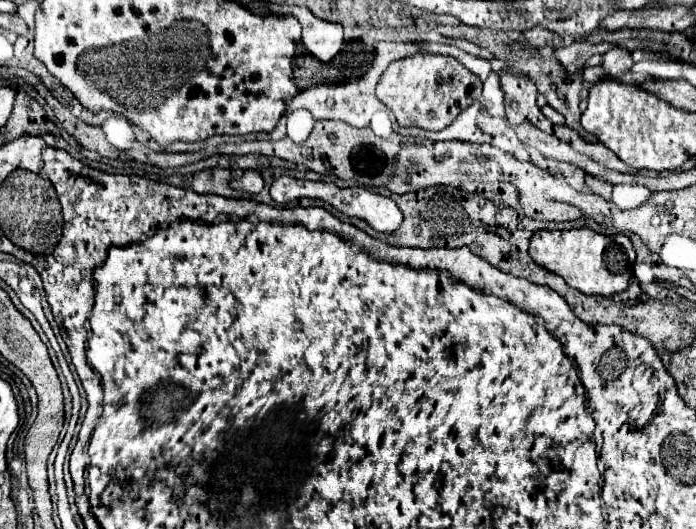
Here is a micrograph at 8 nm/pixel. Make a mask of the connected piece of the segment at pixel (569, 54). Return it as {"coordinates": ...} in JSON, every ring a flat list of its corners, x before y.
{"coordinates":[[570,42,562,48,556,50,556,58,562,62,564,70,568,74,580,72,586,66,586,60,592,54,604,54,610,48,614,48,614,44,588,44,588,42]]}

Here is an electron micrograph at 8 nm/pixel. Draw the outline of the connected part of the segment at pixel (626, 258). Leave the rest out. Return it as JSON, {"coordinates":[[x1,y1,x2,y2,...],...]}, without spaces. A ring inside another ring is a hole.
{"coordinates":[[590,228,540,230,530,240,530,256,542,268,562,276,572,288,598,296,614,296,626,290,636,262,636,252,628,236,604,236]]}

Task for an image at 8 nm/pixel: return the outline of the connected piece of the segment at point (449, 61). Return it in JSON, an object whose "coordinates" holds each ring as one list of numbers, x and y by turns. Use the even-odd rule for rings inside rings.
{"coordinates":[[416,54,392,62,382,74,376,96,386,104,400,126,416,126,424,130,446,128,464,108,480,98,482,82,476,74,468,72,460,62,446,56]]}

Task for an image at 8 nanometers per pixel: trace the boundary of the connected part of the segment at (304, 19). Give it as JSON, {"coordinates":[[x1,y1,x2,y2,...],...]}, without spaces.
{"coordinates":[[268,2,268,8,278,14,290,14,302,24,302,44,320,62,330,62,342,48,342,26,316,18,304,6,276,6]]}

